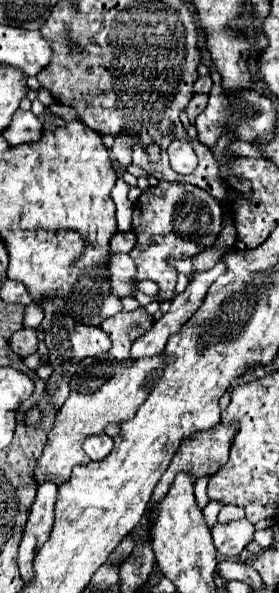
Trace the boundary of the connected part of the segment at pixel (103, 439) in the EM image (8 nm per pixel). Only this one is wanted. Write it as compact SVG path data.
M100 432L100 434L86 438L82 448L84 448L84 452L88 452L90 460L104 460L108 456L108 452L112 450L112 444L114 444L112 438L106 436L104 432Z

